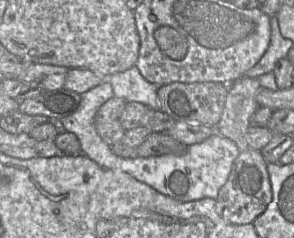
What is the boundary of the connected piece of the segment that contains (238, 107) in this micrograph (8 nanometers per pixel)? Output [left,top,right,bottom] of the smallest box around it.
[215,76,261,142]

